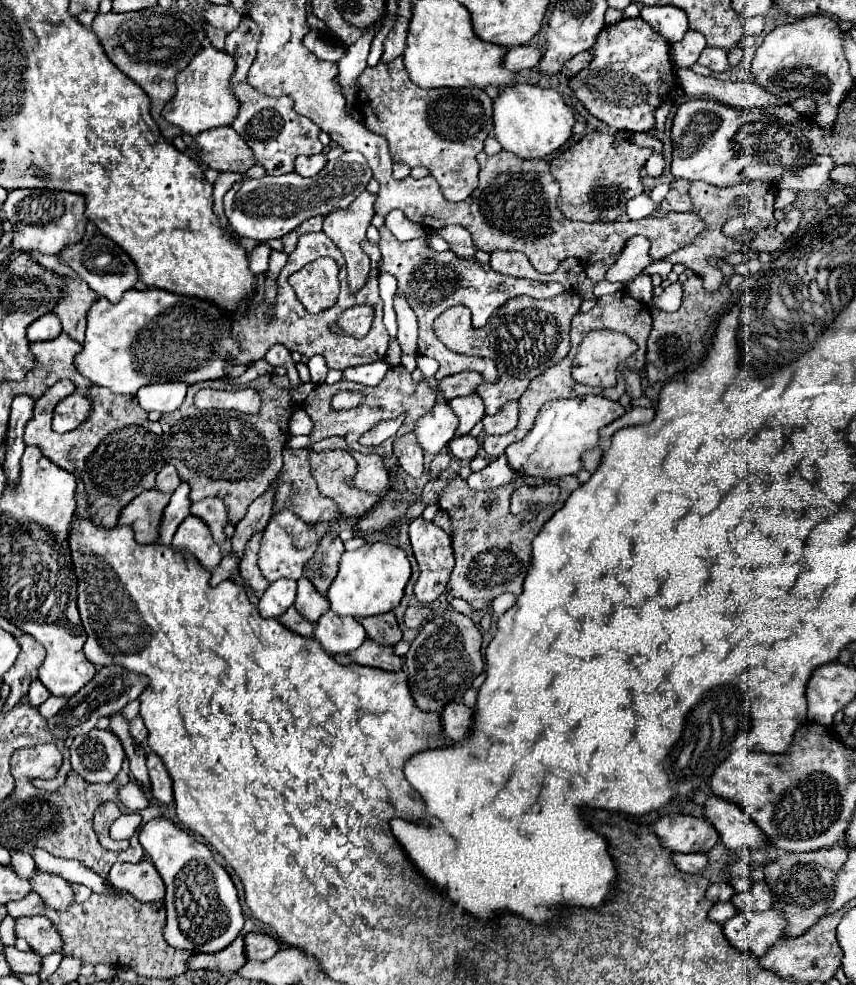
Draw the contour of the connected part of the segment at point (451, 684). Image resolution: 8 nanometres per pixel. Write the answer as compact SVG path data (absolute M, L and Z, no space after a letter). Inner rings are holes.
M454 609L432 617L412 641L406 655L408 687L414 703L422 711L442 711L446 703L460 701L464 691L472 687L472 681L482 673L482 637L474 621Z

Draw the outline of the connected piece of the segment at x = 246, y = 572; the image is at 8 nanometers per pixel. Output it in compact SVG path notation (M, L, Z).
M254 533L254 537L248 541L246 549L244 549L244 557L242 557L242 563L240 563L240 575L246 579L246 583L256 591L256 595L260 597L266 587L270 585L264 577L262 577L262 571L258 567L258 551L260 551L260 539L262 539L262 533Z

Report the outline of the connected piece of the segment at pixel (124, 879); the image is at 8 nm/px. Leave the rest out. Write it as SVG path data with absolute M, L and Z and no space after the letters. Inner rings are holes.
M148 859L140 863L114 863L108 873L108 883L126 889L142 903L164 901L164 881L158 875L156 867L148 863Z

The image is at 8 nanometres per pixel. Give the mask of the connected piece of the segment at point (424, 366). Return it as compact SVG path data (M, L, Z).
M418 355L418 357L416 357L416 363L418 363L418 369L424 373L424 377L426 377L426 379L434 377L434 373L438 371L438 363L436 363L434 359L430 359L430 357Z

